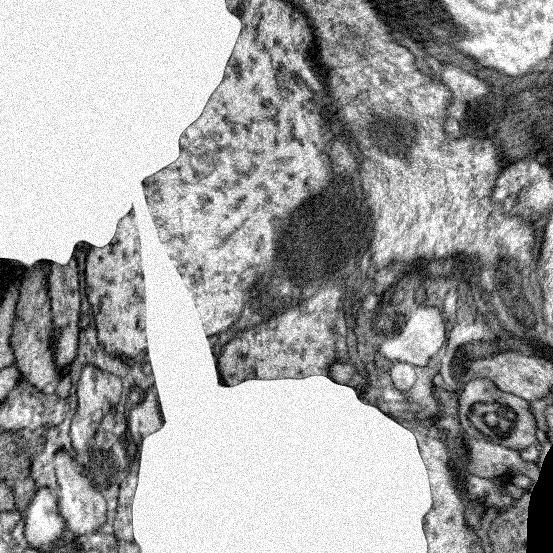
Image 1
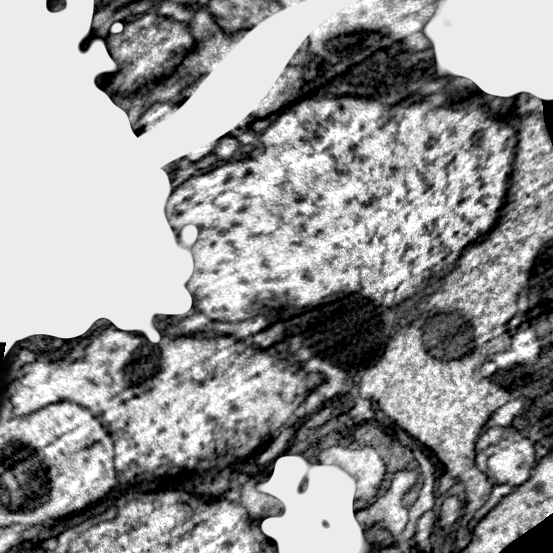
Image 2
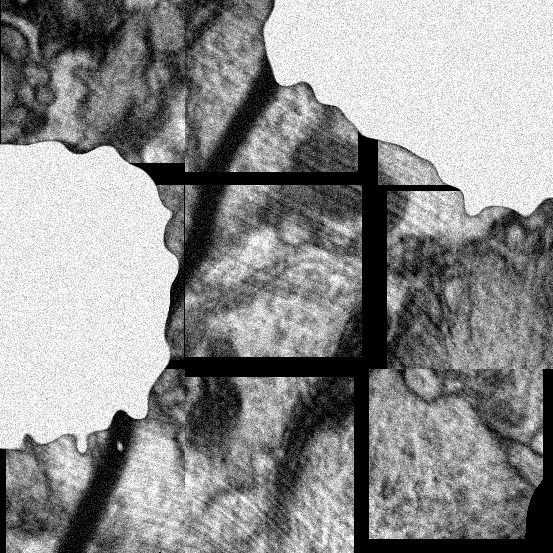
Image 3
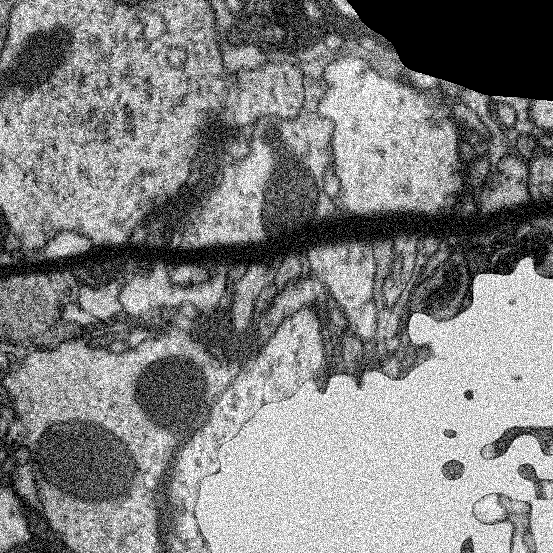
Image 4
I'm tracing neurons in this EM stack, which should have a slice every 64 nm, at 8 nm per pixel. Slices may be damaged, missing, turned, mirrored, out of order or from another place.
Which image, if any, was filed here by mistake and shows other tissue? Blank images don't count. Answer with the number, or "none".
none

